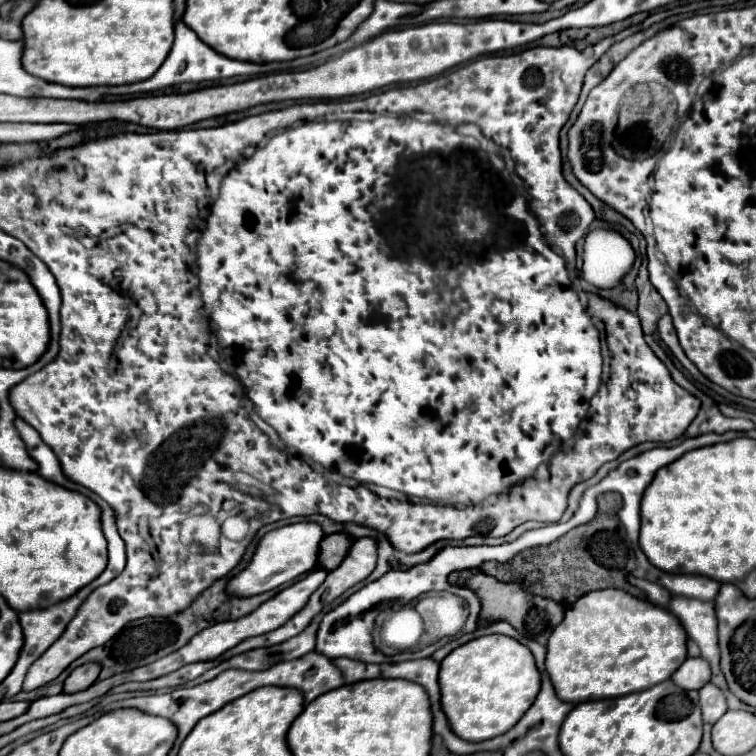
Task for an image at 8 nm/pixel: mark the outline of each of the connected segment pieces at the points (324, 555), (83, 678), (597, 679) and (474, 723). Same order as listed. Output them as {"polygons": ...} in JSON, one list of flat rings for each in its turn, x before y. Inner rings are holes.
{"polygons":[[[337,532,327,536,321,542,321,554,319,554,319,566,327,572,331,572,333,568,337,568,341,564,341,560,347,556,349,548,353,544,353,538,345,532]],[[83,664,69,674,69,678,63,684,63,692,65,694,81,692,81,690,89,688,97,680,97,676,99,676,99,668,95,668,95,664]],[[607,588,581,596,565,612,563,622,549,636,545,670,557,696,579,704,647,690,669,680,685,658,687,634,669,610]],[[501,634,475,638,441,662,441,708,453,732,467,742,501,736,523,716,539,694,539,670,527,646]]]}

